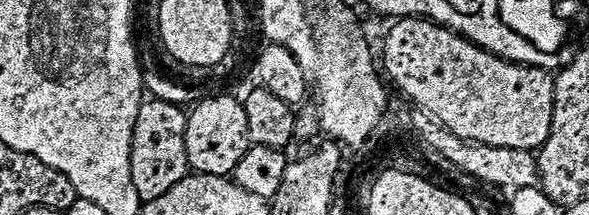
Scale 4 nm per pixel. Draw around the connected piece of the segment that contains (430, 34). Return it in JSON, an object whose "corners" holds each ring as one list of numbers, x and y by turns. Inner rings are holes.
{"corners":[[401,18,390,24,383,38,383,62,381,58,386,77,449,132,467,142,532,152,551,135,555,99,552,71,499,58,427,18]]}

